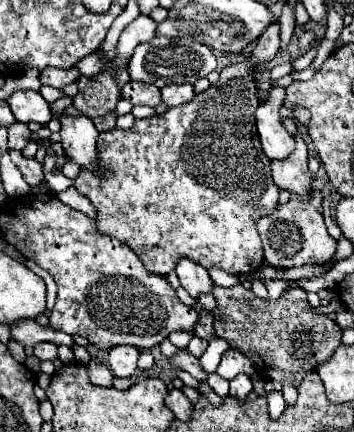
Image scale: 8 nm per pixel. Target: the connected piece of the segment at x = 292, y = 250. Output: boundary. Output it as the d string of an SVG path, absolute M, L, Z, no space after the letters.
M291 198L287 204L279 206L275 212L261 218L257 224L257 230L263 240L265 260L273 268L325 264L333 258L337 248L337 242L327 234L327 226L323 222L321 212L301 198Z

